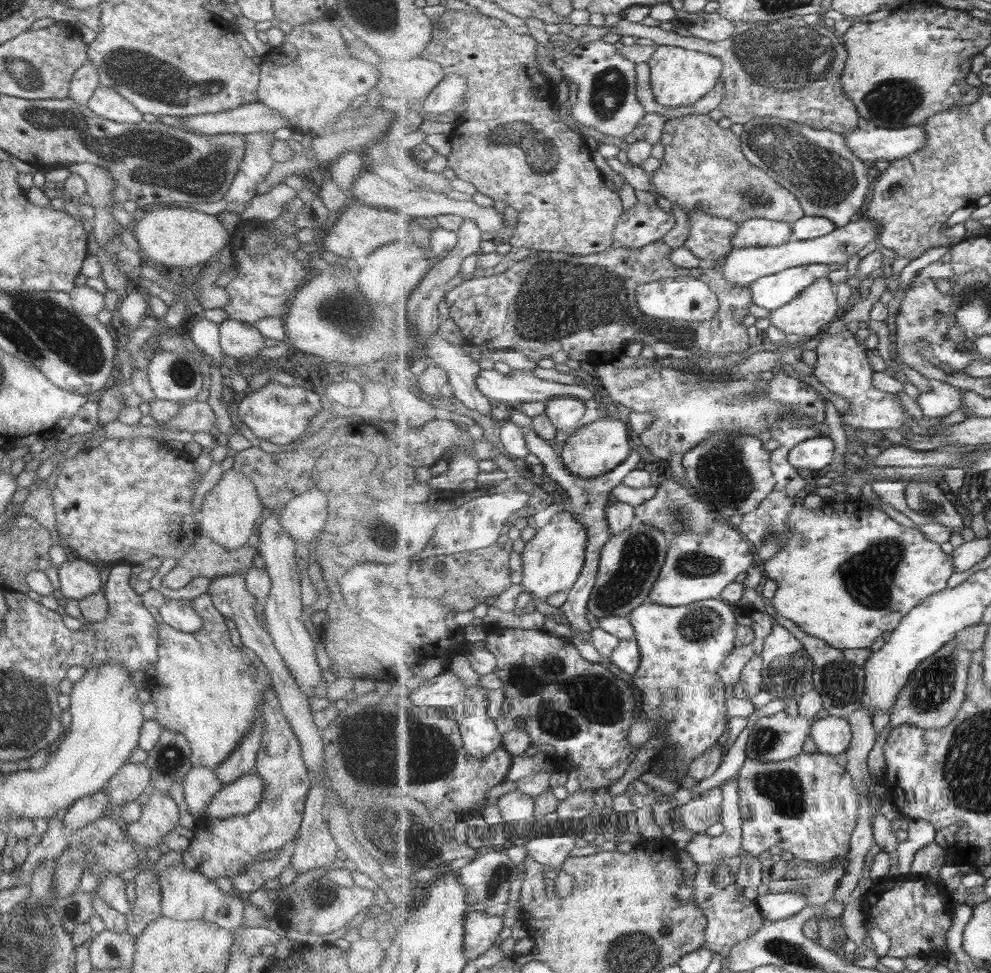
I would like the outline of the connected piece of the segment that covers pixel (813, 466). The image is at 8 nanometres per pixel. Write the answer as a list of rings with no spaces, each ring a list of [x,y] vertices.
[[[817,436],[804,440],[791,450],[789,464],[797,468],[808,468],[815,472],[827,468],[835,458],[835,442],[829,437]]]

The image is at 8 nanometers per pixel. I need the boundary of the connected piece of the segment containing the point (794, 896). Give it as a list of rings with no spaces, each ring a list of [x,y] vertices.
[[[785,891],[777,894],[769,892],[766,895],[757,896],[755,901],[759,905],[763,916],[770,921],[799,914],[808,905],[807,895],[801,891]]]

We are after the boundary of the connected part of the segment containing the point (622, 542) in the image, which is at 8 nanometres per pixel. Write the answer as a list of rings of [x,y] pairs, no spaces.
[[[636,520],[629,529],[611,539],[601,550],[598,582],[595,585],[588,610],[596,617],[629,617],[631,611],[650,598],[655,580],[659,578],[668,556],[670,536],[655,527]]]

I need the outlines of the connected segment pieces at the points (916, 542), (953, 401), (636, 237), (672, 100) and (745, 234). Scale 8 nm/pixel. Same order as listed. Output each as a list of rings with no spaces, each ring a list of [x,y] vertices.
[[[876,493],[866,498],[873,500],[849,499],[835,504],[834,508],[809,509],[798,504],[789,513],[787,545],[763,566],[767,578],[778,583],[776,595],[771,600],[774,611],[799,624],[809,635],[843,652],[869,648],[885,631],[895,631],[915,607],[947,589],[949,578],[956,572],[954,556],[943,552],[941,544],[927,540],[921,530],[907,528],[877,510]]]
[[[947,383],[936,385],[937,390],[919,392],[916,402],[925,419],[947,416],[962,407],[962,392]]]
[[[638,203],[634,208],[625,210],[622,218],[619,219],[618,226],[615,227],[615,246],[623,248],[641,248],[646,244],[651,244],[656,240],[661,240],[669,230],[675,228],[675,216],[664,212],[657,205],[647,205]]]
[[[660,45],[647,64],[651,69],[650,78],[657,102],[669,108],[693,105],[709,95],[718,86],[724,68],[718,57],[694,49]]]
[[[749,219],[739,223],[738,231],[732,238],[732,243],[735,248],[743,247],[766,247],[766,246],[781,246],[796,239],[794,227],[783,221],[769,219]]]

